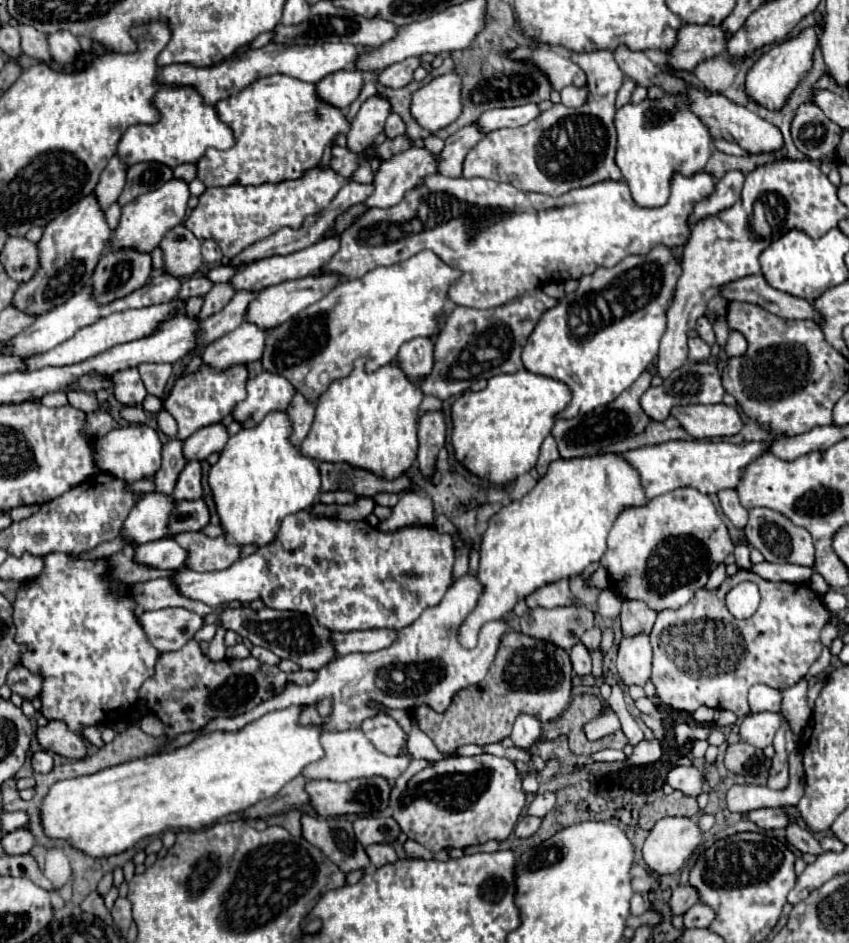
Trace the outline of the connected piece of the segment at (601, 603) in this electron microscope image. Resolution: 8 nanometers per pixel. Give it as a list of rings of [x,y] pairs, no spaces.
[[[607,588],[599,594],[597,598],[597,614],[603,616],[603,618],[617,618],[619,616],[619,610],[621,610],[621,600],[615,598],[615,594]]]

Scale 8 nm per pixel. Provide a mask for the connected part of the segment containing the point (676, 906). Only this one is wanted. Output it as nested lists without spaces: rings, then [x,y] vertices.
[[[679,886],[673,890],[673,894],[669,898],[669,908],[671,908],[671,914],[677,916],[677,914],[685,914],[697,902],[699,902],[699,896],[697,896],[695,888]]]

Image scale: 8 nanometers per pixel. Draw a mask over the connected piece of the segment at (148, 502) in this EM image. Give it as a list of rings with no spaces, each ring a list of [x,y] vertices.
[[[145,494],[123,522],[121,536],[129,544],[145,544],[167,536],[167,522],[175,500],[165,494]]]

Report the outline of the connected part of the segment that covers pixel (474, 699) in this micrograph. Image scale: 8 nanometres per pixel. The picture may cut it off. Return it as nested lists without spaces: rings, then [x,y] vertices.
[[[511,632],[501,638],[497,656],[483,682],[455,694],[447,712],[439,714],[429,706],[419,706],[411,710],[411,718],[443,754],[465,744],[495,744],[511,734],[519,714],[529,714],[539,722],[559,718],[571,700],[571,676],[571,660],[565,650],[521,632]]]

